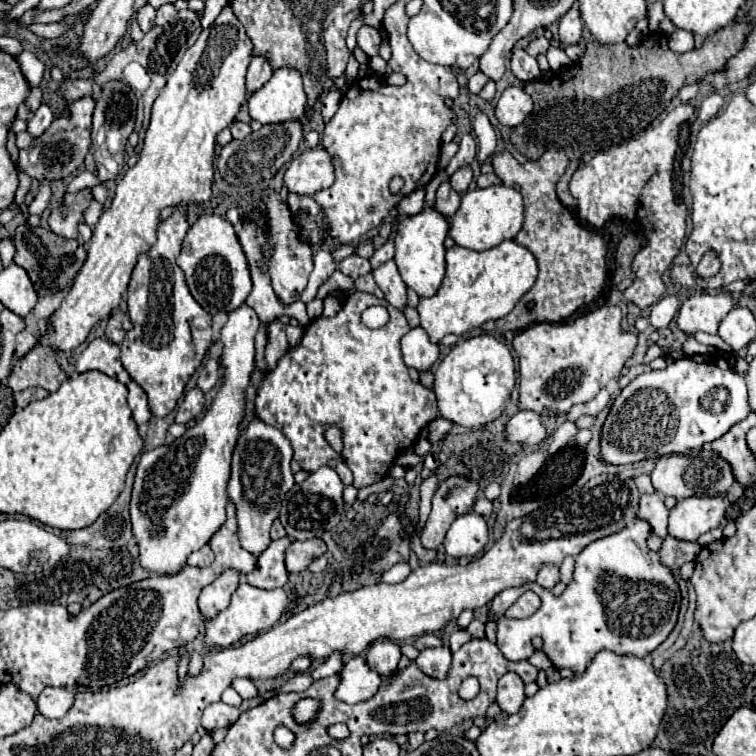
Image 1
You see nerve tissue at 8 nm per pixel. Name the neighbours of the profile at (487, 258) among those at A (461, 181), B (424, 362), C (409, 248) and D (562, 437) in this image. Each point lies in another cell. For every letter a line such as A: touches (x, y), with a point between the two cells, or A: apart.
A: apart
B: touches (427, 335)
C: touches (442, 279)
D: apart

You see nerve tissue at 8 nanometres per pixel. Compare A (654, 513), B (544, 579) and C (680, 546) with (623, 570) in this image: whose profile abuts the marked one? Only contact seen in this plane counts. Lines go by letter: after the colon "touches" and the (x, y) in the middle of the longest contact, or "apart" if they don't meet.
A: touches (646, 522)
B: touches (542, 586)
C: touches (663, 563)

